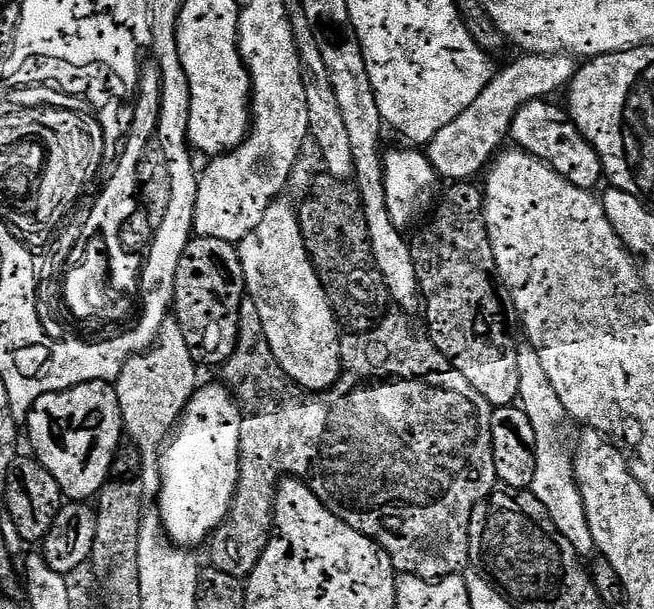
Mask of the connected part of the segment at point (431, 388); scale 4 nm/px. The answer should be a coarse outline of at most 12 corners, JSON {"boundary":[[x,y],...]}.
{"boundary":[[403,311],[309,393],[266,332],[221,367],[242,418],[211,567],[246,578],[276,486],[423,580],[470,564],[493,406]]}

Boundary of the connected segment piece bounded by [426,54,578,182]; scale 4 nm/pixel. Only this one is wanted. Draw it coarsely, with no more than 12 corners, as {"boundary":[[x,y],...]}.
{"boundary":[[524,54],[434,134],[444,182],[485,171],[531,100],[571,84],[571,55]]}

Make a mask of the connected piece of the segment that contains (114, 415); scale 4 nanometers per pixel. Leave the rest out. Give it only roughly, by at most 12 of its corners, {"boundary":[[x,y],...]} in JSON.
{"boundary":[[115,383],[46,394],[26,421],[69,501],[95,497],[122,444]]}

